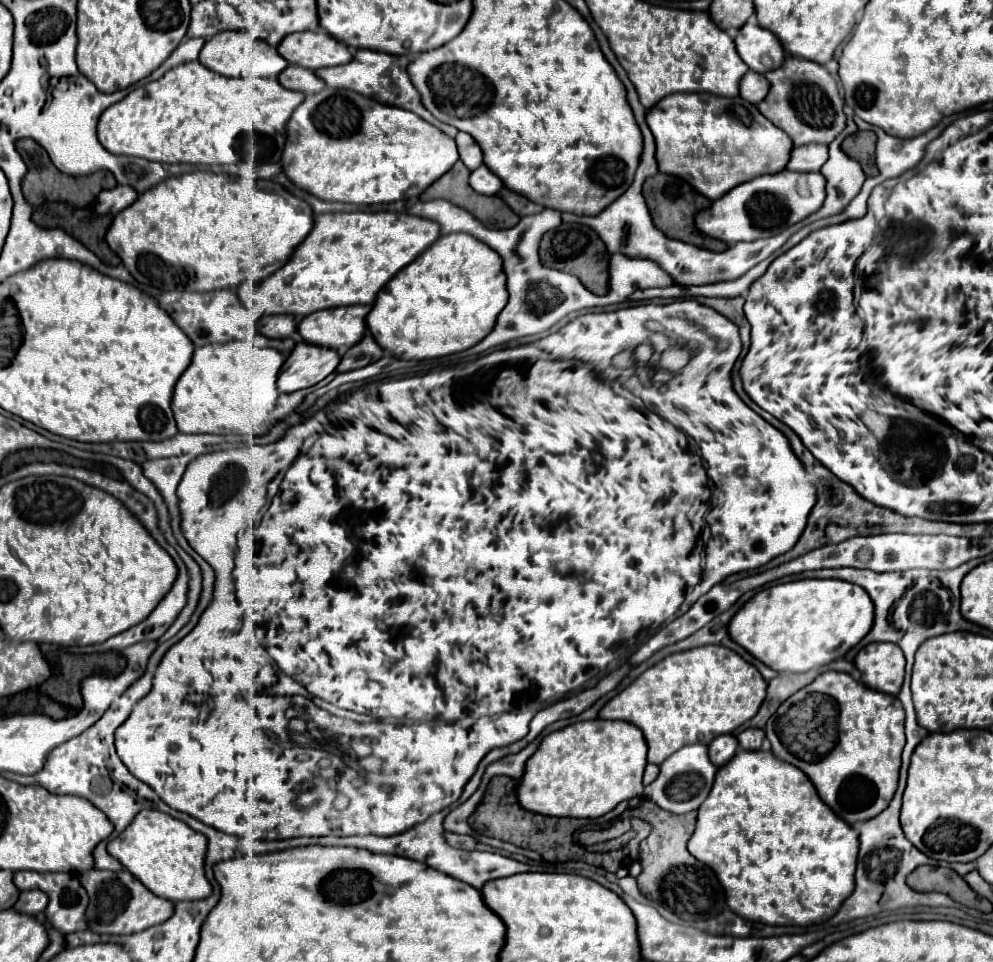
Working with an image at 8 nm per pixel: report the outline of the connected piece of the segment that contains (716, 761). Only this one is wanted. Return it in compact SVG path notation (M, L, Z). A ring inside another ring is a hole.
M732 734L716 736L710 744L710 760L714 766L726 764L738 750L738 740Z

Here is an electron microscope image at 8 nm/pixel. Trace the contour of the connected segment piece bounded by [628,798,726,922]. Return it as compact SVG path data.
M646 798L630 800L628 812L632 814L632 810L636 810L634 814L640 820L646 820L652 826L650 836L640 844L642 872L636 878L640 892L650 900L662 902L664 908L678 914L682 920L694 922L718 916L726 906L724 890L714 872L686 850L686 842L694 832L696 812L688 812L682 816L668 814L666 810L660 810L654 802L648 802Z

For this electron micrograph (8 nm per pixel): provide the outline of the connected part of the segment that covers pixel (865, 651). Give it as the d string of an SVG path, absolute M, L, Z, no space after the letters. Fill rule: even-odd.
M874 642L862 648L856 656L856 668L862 672L862 682L890 696L898 696L904 680L904 654L900 646L890 642Z

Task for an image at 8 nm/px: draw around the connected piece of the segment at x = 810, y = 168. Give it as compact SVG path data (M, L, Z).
M814 142L808 146L796 146L792 150L792 158L786 168L796 172L818 172L826 160L828 160L828 146Z

